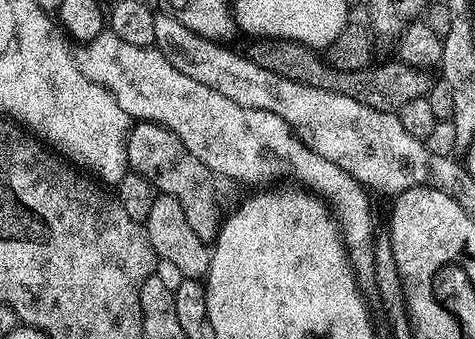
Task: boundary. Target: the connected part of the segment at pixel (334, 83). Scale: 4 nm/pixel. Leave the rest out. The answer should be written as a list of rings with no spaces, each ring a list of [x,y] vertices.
[[[260,37],[255,42],[252,48],[247,48],[246,54],[262,69],[270,69],[270,73],[278,73],[278,77],[290,77],[302,85],[314,85],[318,89],[354,97],[354,101],[362,101],[362,105],[370,105],[370,109],[398,113],[402,105],[408,104],[412,99],[423,99],[428,94],[429,72],[418,67],[410,67],[399,61],[377,62],[361,71],[343,71],[328,62],[317,48],[307,47],[298,41]]]

